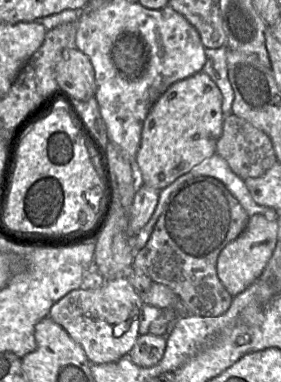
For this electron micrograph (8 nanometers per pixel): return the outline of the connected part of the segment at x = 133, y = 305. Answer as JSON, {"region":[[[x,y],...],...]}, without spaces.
{"region":[[[126,276],[106,282],[97,289],[78,288],[70,291],[51,307],[48,317],[59,324],[84,350],[93,364],[107,364],[128,357],[139,337],[143,317],[140,293]]]}

